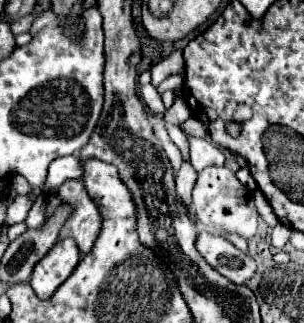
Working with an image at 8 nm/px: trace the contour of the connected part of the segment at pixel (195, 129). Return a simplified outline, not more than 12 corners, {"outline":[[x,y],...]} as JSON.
{"outline":[[196,117],[180,125],[186,137],[208,137]]}

